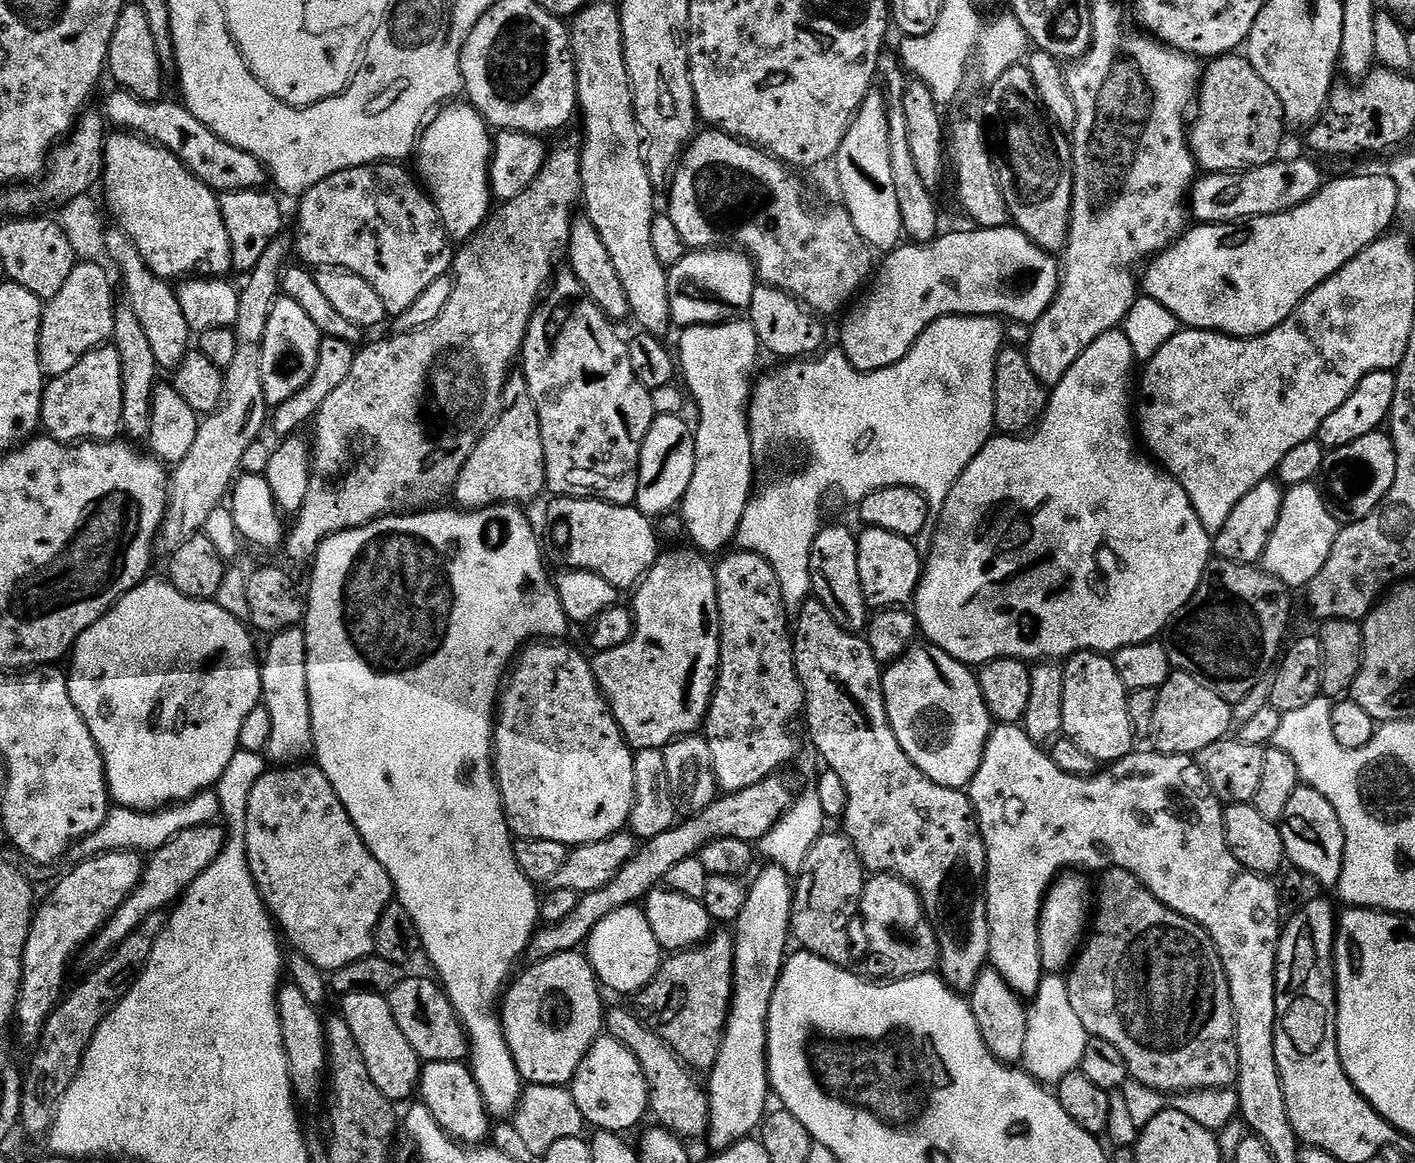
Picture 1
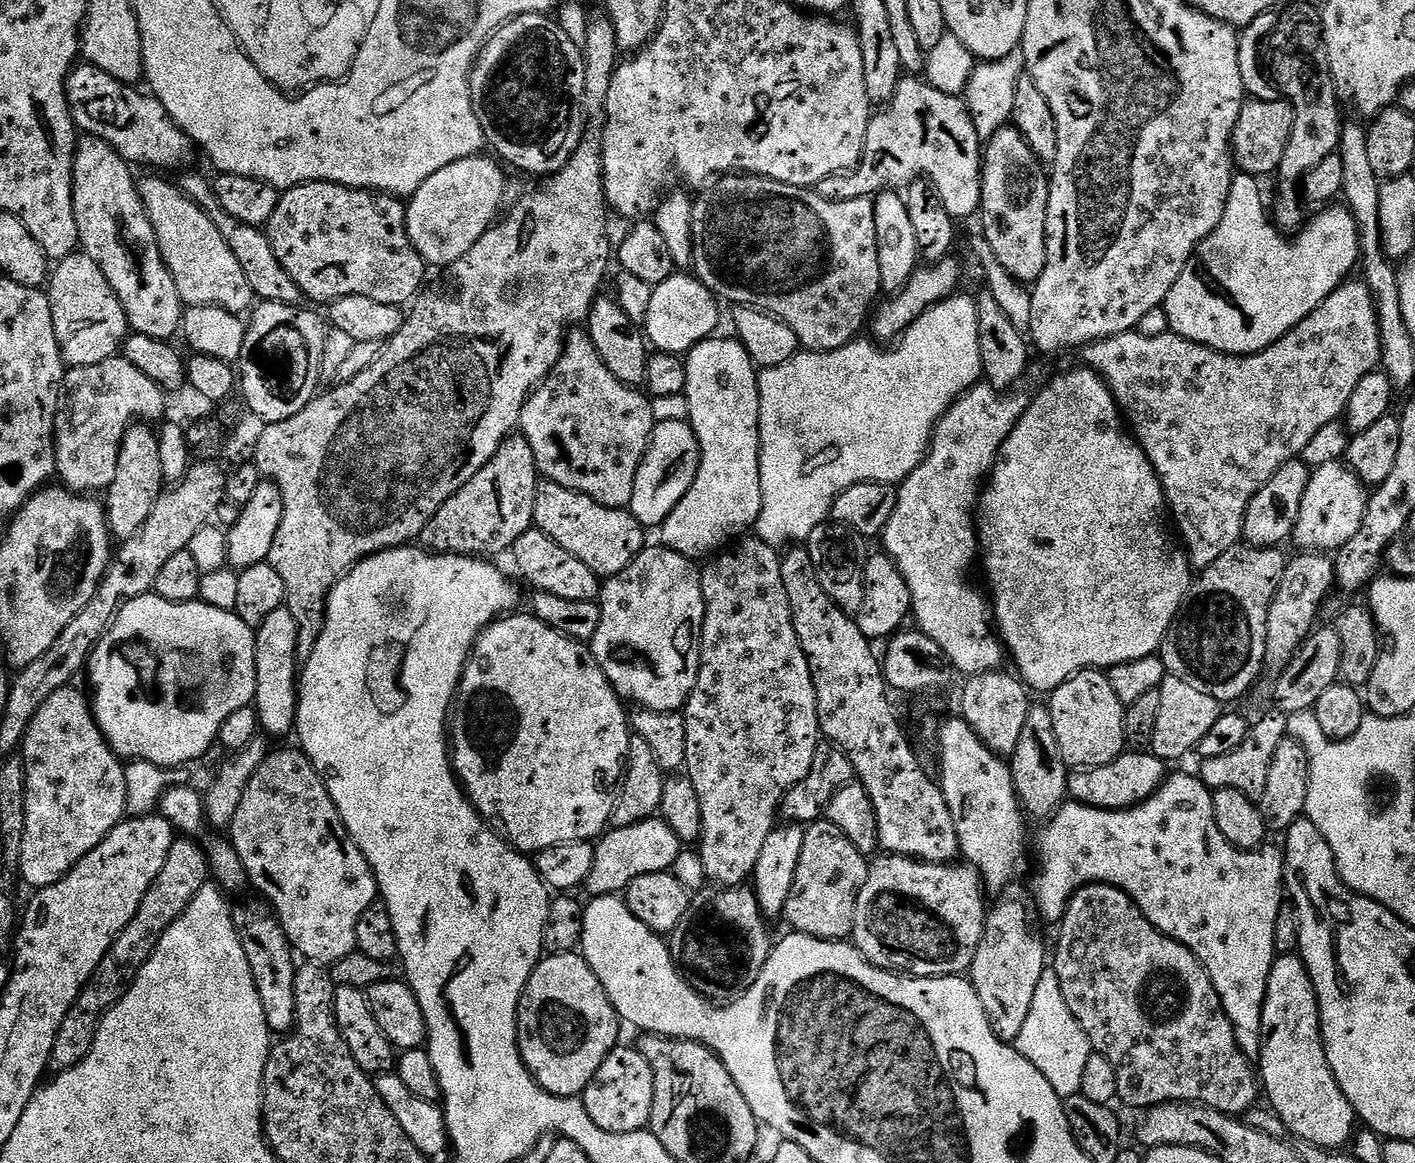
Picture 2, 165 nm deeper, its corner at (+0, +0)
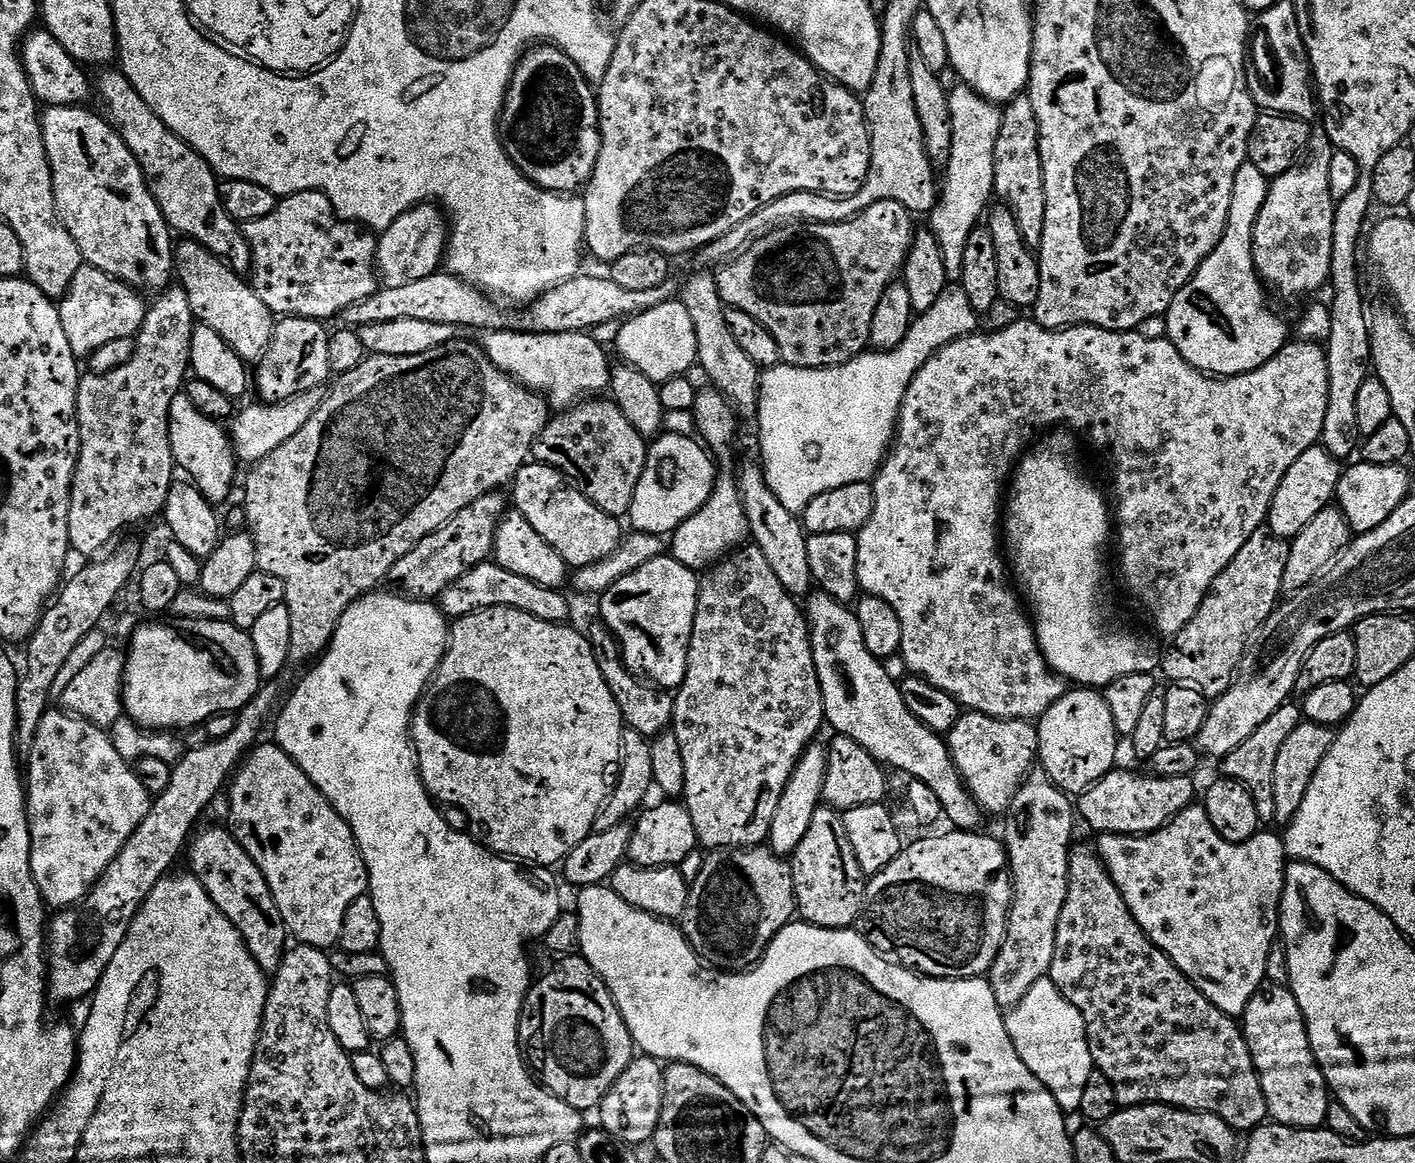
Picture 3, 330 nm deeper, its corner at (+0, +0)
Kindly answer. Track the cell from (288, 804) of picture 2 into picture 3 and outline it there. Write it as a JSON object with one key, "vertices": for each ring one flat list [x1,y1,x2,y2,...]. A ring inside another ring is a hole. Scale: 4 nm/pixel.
{"vertices":[[257,743,256,747,248,752,246,759,231,777,230,791,227,793,227,823,242,850,246,850,246,854,254,858,258,870,262,870,274,894,274,902,278,902,282,910,282,918,286,922,291,939,306,946,335,949,340,943,346,910,350,910,354,898,362,898,368,892,366,862,362,858,359,846,356,845,350,826,320,793,318,786,314,786,314,782,306,778,304,771,294,763,290,754,280,749,279,744,264,743]]}

